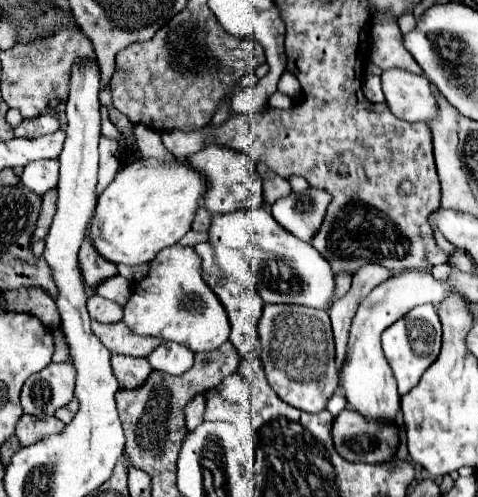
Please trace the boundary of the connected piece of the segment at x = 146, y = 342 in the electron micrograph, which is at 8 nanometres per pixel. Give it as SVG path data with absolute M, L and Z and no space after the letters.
M92 321L92 331L110 349L110 353L146 357L148 351L152 351L154 347L160 345L160 339L136 335L122 321L120 323L108 323L108 325Z

